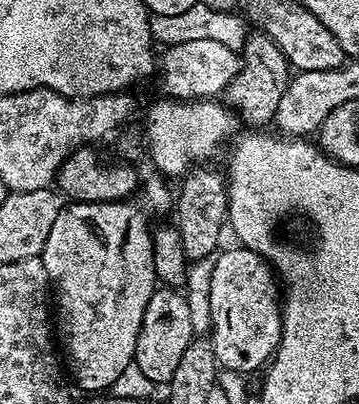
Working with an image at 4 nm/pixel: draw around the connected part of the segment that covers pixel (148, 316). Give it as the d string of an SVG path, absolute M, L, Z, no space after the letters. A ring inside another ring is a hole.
M171 286L156 287L149 298L149 306L145 306L145 314L141 318L141 330L137 334L133 363L152 385L170 385L173 373L181 363L181 354L185 354L195 335L193 318L189 318L189 302L186 295Z

